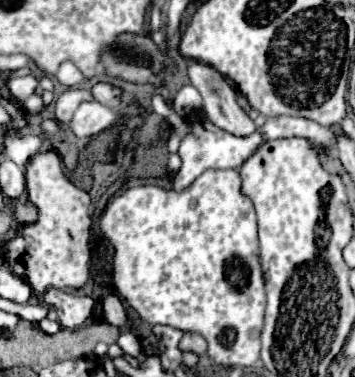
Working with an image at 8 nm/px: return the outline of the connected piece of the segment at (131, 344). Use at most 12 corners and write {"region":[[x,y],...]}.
{"region":[[128,331],[118,345],[126,355],[138,357],[142,351],[138,337]]}

